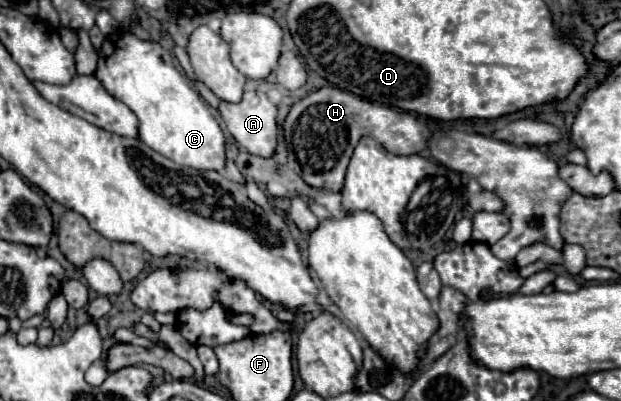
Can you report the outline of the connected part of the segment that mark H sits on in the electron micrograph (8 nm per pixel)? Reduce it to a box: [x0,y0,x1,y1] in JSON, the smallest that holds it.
[285,86,429,192]

